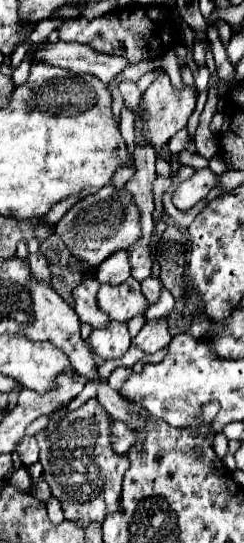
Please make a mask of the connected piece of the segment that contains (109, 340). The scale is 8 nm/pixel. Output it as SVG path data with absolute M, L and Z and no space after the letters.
M110 321L104 329L94 329L88 339L90 347L102 359L118 359L130 347L130 335L124 321Z

